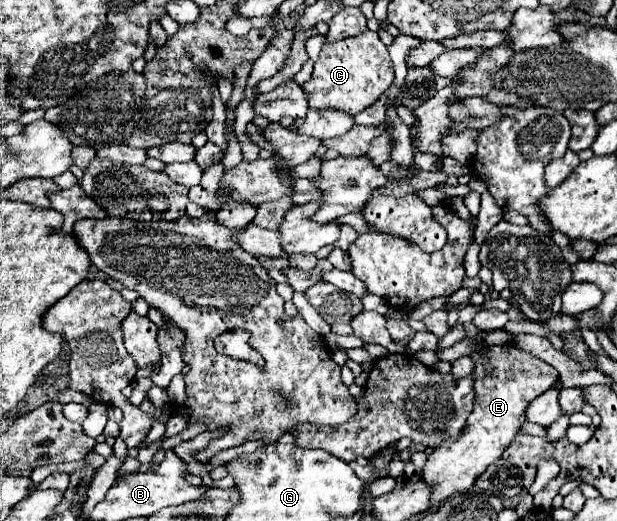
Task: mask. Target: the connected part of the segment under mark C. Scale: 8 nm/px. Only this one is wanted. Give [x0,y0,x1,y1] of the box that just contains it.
[303,32,393,114]

